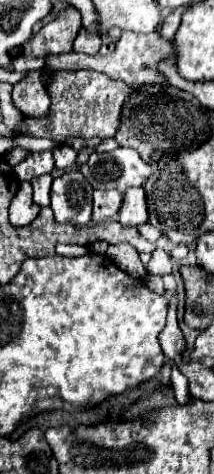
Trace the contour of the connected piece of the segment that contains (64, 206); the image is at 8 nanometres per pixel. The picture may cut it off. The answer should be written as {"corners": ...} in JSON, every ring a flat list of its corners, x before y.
{"corners":[[66,172,52,184,50,206,58,224,86,226,92,220,92,186,78,172]]}

